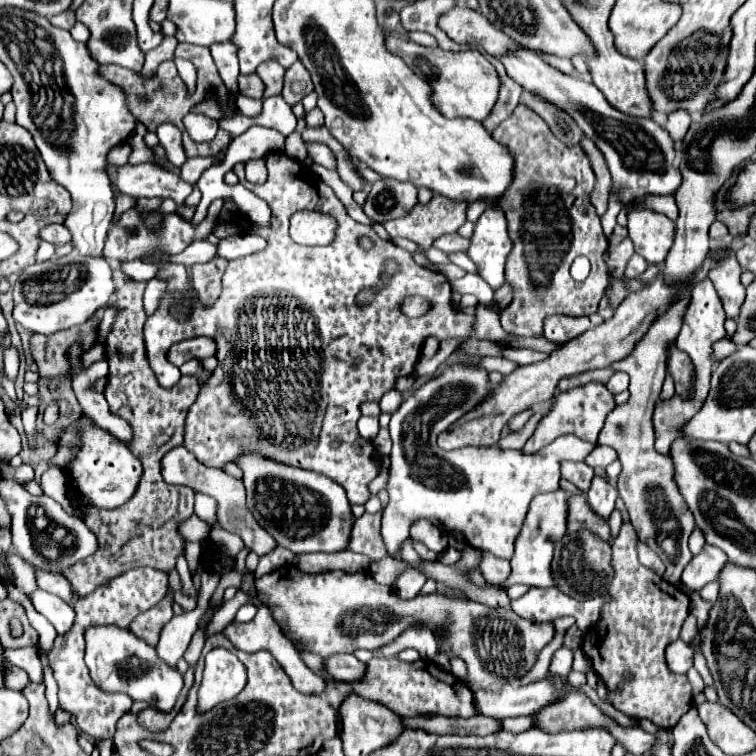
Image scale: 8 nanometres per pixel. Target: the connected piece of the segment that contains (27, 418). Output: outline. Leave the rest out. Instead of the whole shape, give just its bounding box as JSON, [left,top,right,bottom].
[21,407,38,445]

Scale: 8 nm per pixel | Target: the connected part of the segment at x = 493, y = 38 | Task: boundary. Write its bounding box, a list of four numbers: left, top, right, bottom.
[440,6,524,58]

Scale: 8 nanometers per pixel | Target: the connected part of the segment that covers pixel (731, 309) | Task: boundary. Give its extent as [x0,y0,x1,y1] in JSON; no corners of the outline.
[708,256,744,320]

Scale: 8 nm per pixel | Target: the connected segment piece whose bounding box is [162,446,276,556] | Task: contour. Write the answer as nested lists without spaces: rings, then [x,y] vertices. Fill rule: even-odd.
[[[178,446],[178,448],[170,450],[162,458],[162,476],[164,476],[164,480],[168,484],[184,484],[184,486],[190,486],[196,492],[204,492],[204,494],[212,496],[218,502],[218,514],[216,514],[218,516],[218,524],[224,530],[238,534],[244,540],[244,544],[252,552],[256,552],[258,556],[268,554],[276,546],[274,538],[256,522],[256,518],[252,516],[252,512],[246,508],[246,490],[244,490],[242,480],[228,476],[224,470],[208,468],[208,466],[200,464],[184,446]]]

